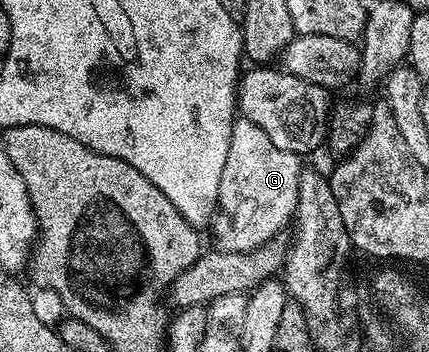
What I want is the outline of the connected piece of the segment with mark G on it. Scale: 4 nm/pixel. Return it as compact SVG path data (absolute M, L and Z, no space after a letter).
M239 116L231 125L228 155L225 156L225 168L221 171L221 184L217 192L215 217L209 223L209 231L215 237L214 245L220 250L229 252L249 252L275 237L284 229L283 225L290 223L295 215L295 205L298 202L298 184L305 166L301 164L300 155L285 152L257 128L248 118Z

